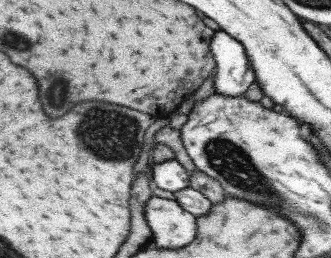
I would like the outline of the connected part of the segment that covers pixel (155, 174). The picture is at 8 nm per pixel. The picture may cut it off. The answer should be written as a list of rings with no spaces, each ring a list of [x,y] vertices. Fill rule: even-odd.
[[[175,158],[150,165],[149,174],[153,188],[173,194],[188,187],[189,173]]]

